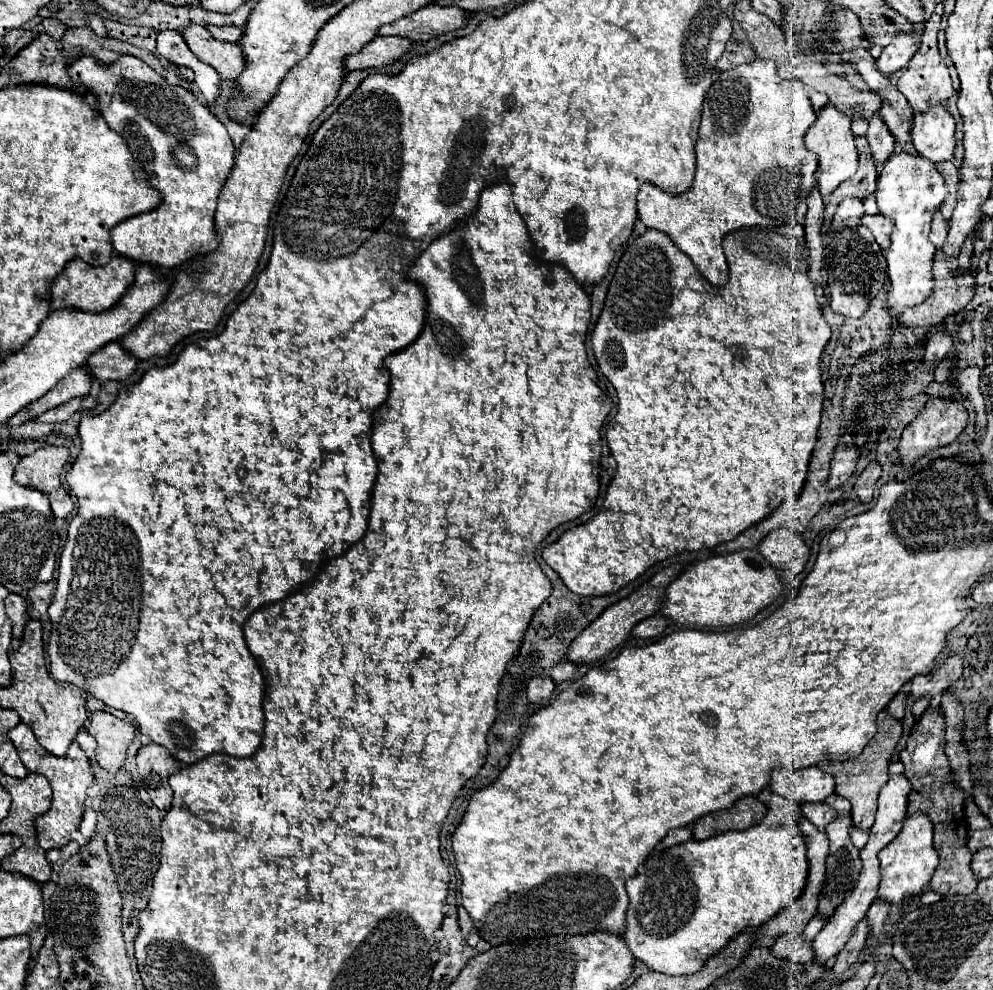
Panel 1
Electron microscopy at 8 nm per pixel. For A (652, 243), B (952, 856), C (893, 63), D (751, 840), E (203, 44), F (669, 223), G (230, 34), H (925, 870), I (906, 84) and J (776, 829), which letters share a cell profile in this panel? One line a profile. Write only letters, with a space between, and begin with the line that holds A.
A
B
C
D J
E
F
G
H
I

